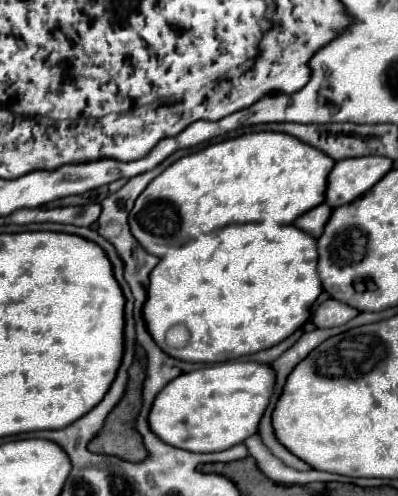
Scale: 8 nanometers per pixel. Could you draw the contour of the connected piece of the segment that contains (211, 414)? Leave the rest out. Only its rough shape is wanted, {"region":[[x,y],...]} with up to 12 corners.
{"region":[[211,364],[149,412],[159,440],[221,452],[257,432],[275,372]]}

